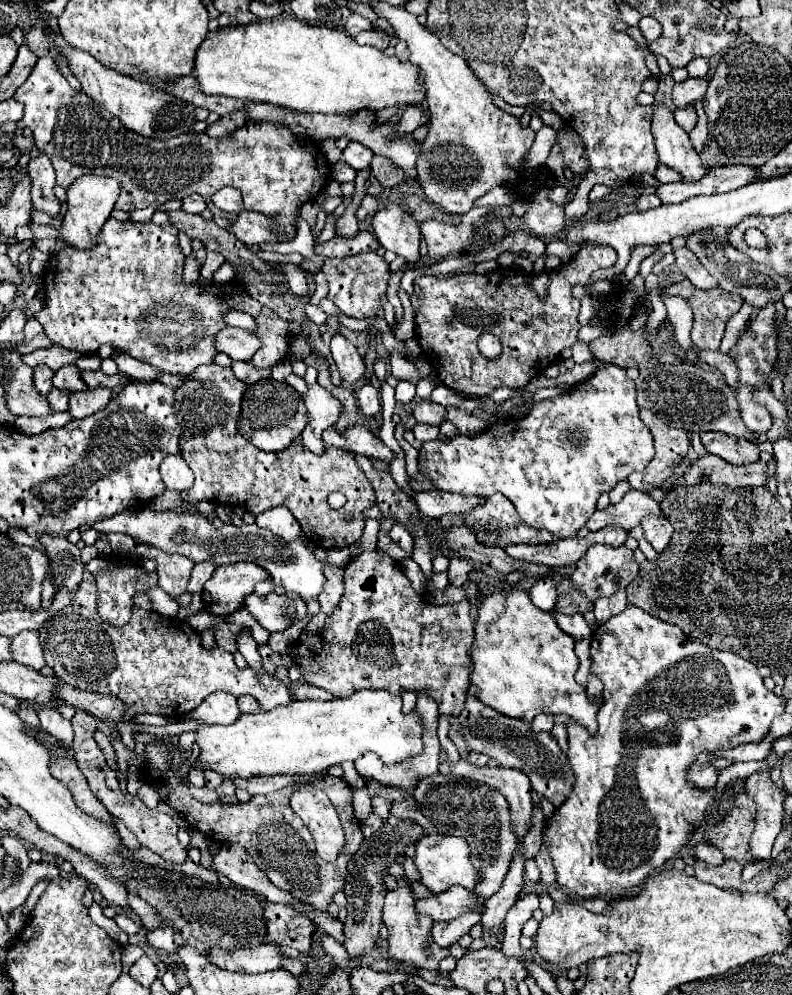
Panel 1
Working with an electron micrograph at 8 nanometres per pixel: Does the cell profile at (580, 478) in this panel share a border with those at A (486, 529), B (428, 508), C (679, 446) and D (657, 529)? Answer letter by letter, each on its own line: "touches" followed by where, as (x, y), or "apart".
A: touches (519, 515)
B: touches (459, 493)
C: touches (652, 438)
D: apart

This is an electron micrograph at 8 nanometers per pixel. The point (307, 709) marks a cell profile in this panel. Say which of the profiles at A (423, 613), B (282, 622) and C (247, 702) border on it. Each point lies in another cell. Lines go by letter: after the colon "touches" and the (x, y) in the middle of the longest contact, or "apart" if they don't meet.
A: touches (369, 688)
B: apart
C: touches (251, 712)

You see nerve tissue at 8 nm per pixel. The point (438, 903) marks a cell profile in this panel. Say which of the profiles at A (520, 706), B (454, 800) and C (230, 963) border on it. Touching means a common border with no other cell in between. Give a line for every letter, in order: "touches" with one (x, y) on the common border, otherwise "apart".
A: apart
B: touches (479, 895)
C: apart

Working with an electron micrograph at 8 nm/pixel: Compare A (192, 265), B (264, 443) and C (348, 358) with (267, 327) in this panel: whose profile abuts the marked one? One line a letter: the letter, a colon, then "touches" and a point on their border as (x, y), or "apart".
A: apart
B: touches (258, 367)
C: apart

